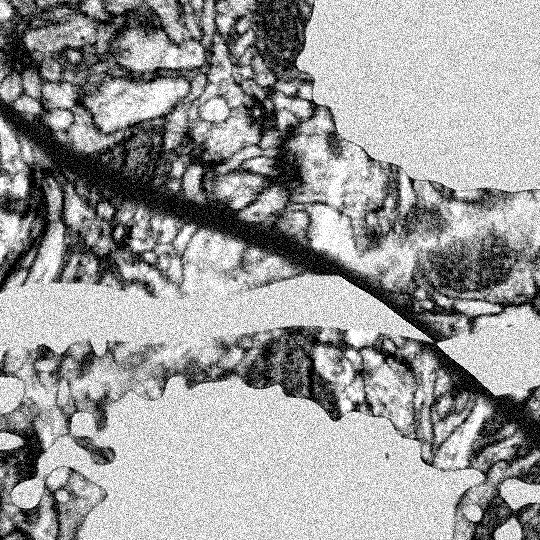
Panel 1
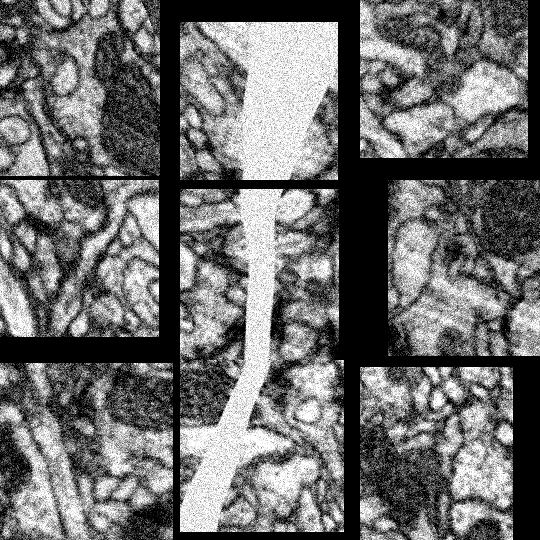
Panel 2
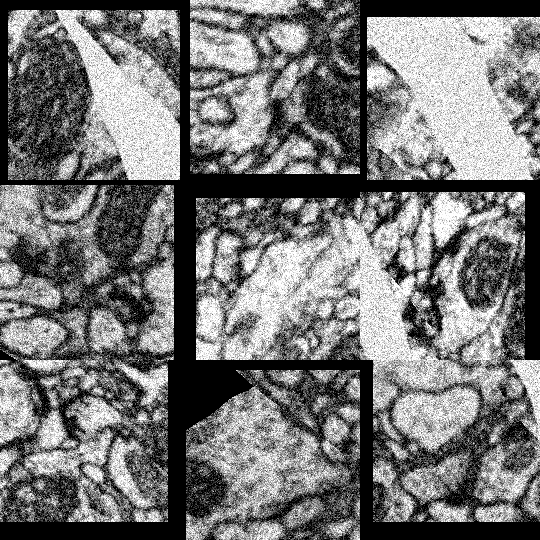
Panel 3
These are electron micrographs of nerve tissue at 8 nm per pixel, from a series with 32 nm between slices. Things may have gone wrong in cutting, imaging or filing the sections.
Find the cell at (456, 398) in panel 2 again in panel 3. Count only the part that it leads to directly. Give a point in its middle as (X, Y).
(448, 219)

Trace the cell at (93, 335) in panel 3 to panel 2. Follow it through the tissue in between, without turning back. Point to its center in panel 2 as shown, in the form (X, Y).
(131, 10)

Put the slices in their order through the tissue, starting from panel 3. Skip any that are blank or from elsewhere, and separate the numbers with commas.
3, 1, 2

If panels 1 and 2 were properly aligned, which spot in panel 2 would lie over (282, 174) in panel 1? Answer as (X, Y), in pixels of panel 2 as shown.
(333, 339)

